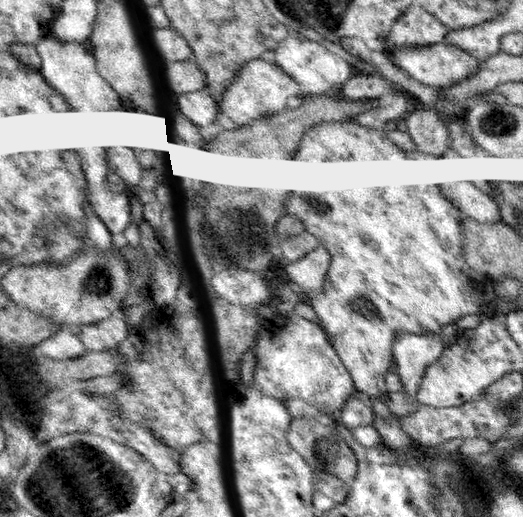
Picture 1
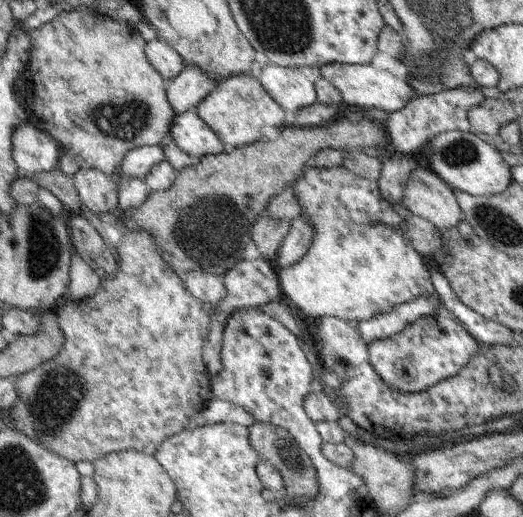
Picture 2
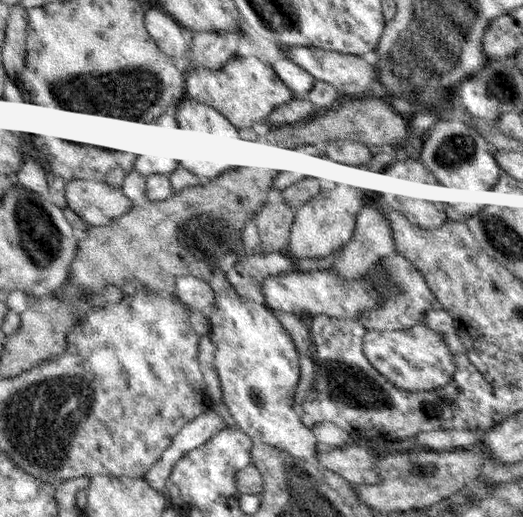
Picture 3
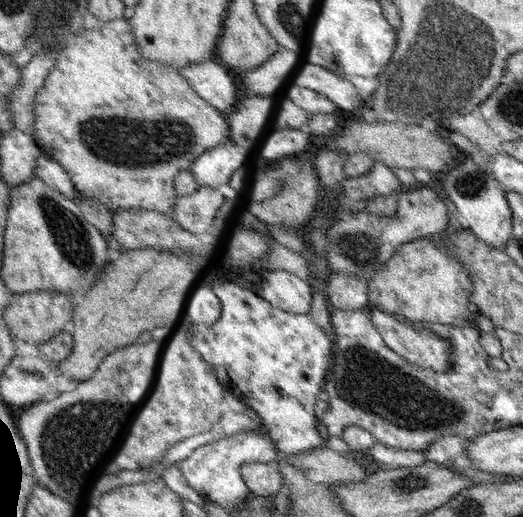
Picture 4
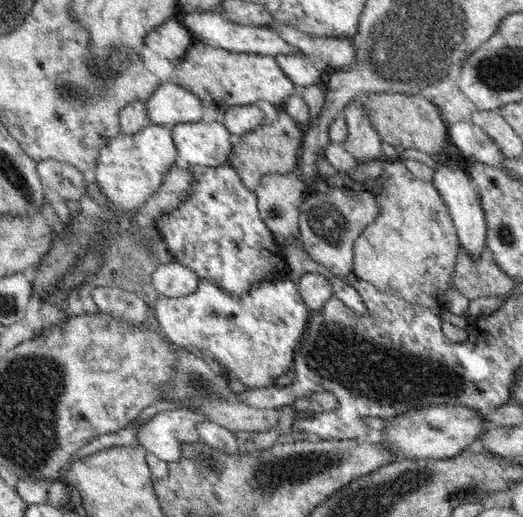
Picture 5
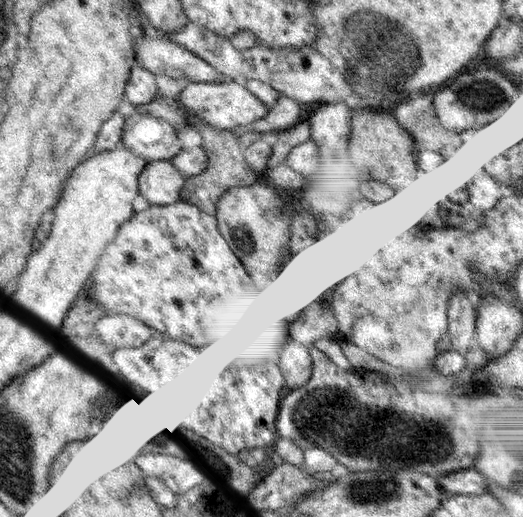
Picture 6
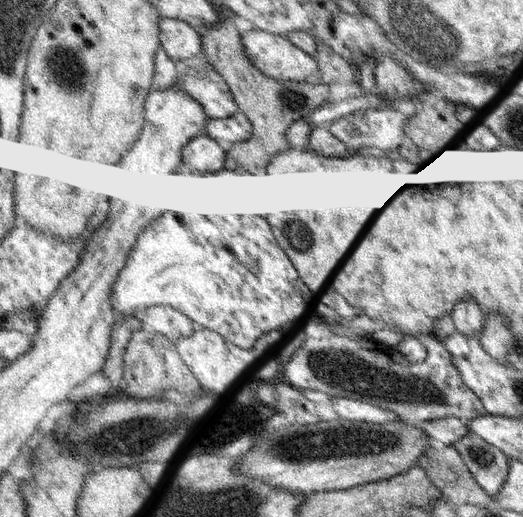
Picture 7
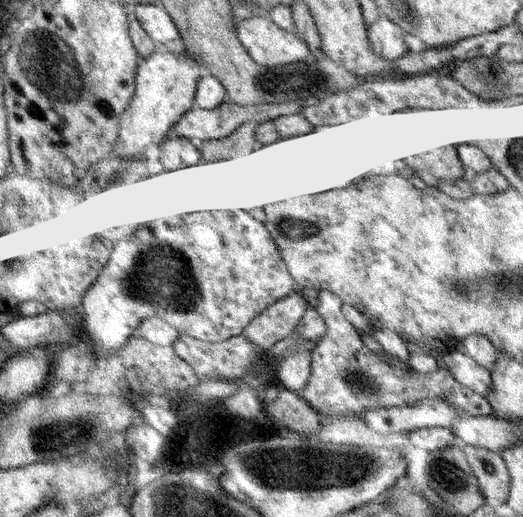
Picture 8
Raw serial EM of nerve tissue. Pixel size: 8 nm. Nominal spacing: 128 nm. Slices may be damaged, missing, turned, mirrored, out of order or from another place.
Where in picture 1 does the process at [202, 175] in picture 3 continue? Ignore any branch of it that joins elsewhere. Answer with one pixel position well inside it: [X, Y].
[199, 107]

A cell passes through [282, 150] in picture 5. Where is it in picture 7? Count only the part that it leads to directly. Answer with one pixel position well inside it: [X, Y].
[271, 106]

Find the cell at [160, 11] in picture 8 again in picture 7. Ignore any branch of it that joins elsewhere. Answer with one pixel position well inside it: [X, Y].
[179, 41]

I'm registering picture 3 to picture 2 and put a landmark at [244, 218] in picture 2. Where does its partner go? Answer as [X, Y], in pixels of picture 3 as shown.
[243, 228]

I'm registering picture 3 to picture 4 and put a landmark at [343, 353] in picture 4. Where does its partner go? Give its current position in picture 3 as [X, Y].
[321, 357]

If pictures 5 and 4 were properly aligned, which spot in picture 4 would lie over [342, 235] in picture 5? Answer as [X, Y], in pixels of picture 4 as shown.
[366, 262]

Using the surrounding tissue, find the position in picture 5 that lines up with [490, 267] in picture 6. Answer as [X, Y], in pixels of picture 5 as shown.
[504, 218]

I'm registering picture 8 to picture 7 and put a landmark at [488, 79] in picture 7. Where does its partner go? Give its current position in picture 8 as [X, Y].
[471, 59]

